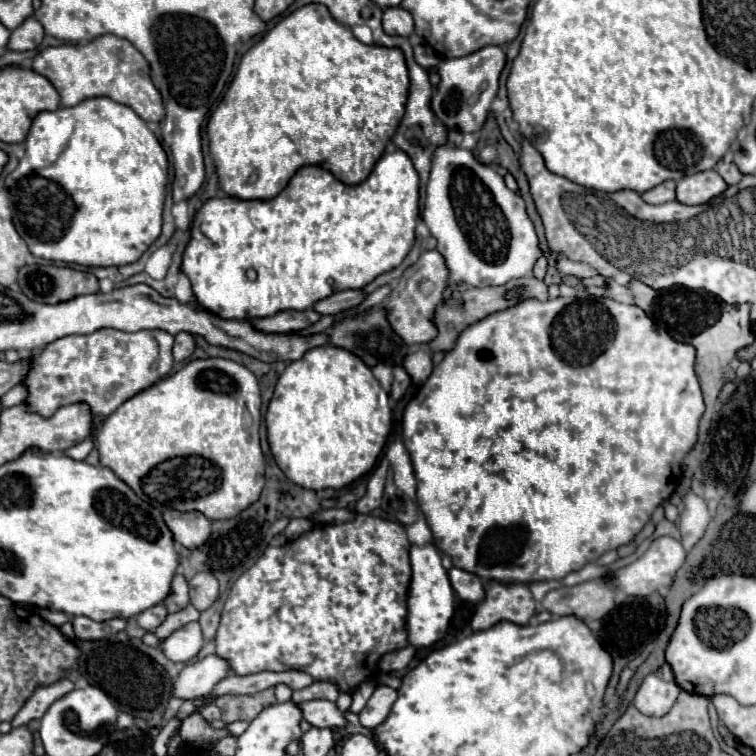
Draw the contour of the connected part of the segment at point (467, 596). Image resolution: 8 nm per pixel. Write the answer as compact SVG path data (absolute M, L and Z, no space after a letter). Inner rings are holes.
M450 568L448 570L448 578L450 578L450 584L452 584L454 592L464 602L478 604L484 598L484 588L482 588L482 582L480 582L478 576L474 576L470 572L464 572L460 568Z

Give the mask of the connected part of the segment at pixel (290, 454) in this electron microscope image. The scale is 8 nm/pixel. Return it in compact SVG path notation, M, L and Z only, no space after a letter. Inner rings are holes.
M336 346L310 348L300 360L290 362L280 376L264 416L268 442L280 470L308 490L344 488L376 466L392 426L389 394L372 376L372 370L352 352Z

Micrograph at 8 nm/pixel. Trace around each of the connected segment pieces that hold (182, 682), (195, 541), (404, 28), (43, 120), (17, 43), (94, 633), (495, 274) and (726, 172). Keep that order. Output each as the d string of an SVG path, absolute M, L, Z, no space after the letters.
M218 654L206 656L204 660L198 660L196 664L186 666L174 684L174 696L180 698L194 698L208 694L220 680L228 676L232 670L230 662Z
M164 512L164 522L170 528L174 542L188 550L200 548L210 536L210 520L202 512Z
M390 6L390 8L384 8L382 26L384 26L384 32L388 34L410 36L412 34L412 16L402 6Z
M88 98L72 108L58 108L54 112L44 110L32 120L24 148L26 148L26 154L20 160L18 168L6 176L6 186L8 186L8 192L10 192L12 202L16 206L14 226L16 226L18 234L26 240L26 244L34 256L54 260L54 262L80 264L80 266L120 266L120 264L136 262L152 246L152 242L160 236L162 210L164 210L169 181L168 158L166 158L166 152L162 150L158 138L148 130L146 122L132 108L128 108L120 102L114 102L110 98Z
M26 18L16 30L12 30L8 40L8 50L34 50L44 38L42 24L36 18Z
M74 616L72 626L76 628L76 638L80 638L80 640L100 640L100 638L108 638L108 636L124 630L126 620L124 618L112 618L108 622L94 622L86 616Z
M452 144L436 148L426 196L428 202L422 218L430 228L432 236L436 236L438 240L436 248L446 258L450 270L450 282L466 282L468 286L506 284L512 278L520 278L532 272L536 258L542 256L534 226L524 208L524 200L516 192L508 190L504 178L496 174L492 166L480 164L470 150L456 148Z
M718 162L714 166L714 170L724 178L726 184L738 184L742 180L742 172L734 166L734 164L724 164L724 162Z

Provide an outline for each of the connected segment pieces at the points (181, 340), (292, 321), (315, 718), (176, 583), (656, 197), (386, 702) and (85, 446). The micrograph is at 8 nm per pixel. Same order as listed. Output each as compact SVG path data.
M180 332L174 336L174 360L186 360L194 352L194 336L188 332Z
M286 310L286 312L278 312L272 318L252 320L252 324L262 332L298 332L316 324L318 320L320 320L320 314L314 310L302 310L302 312Z
M310 700L298 704L304 718L316 728L342 728L346 726L344 712L338 710L336 702L330 700Z
M176 574L170 584L170 594L164 598L164 606L168 612L176 612L184 606L188 606L188 582L182 574Z
M666 180L666 182L654 186L652 190L642 192L640 196L642 196L642 200L648 202L648 204L664 204L664 202L674 200L674 196L676 196L676 194L674 194L674 188L676 188L676 182L674 182L674 180Z
M386 684L376 686L368 704L360 712L362 726L366 726L368 730L374 730L376 726L380 726L386 720L392 704L396 702L396 696L398 696L398 690L394 690L392 686L386 686Z
M88 436L86 440L82 440L80 444L76 444L76 446L72 446L72 448L68 448L64 454L66 456L70 456L70 458L74 458L74 460L84 460L88 454L90 454L90 450L94 448L94 438L92 436Z

